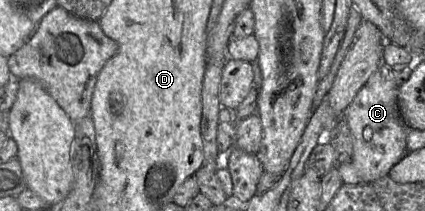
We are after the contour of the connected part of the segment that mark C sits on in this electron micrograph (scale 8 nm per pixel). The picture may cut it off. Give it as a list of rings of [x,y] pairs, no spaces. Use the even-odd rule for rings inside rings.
[[[382,64],[366,81],[354,96],[343,112],[352,134],[352,157],[349,162],[338,163],[337,168],[343,184],[368,184],[376,179],[388,175],[390,169],[399,162],[407,153],[406,136],[408,128],[405,125],[398,106],[398,87],[392,73],[391,67]]]

